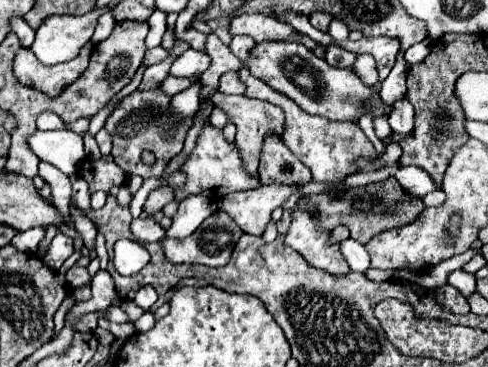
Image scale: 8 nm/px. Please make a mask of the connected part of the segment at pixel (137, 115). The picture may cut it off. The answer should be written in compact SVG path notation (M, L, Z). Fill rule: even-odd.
M150 89L150 91L134 91L132 95L128 95L120 109L116 109L108 119L106 119L106 125L104 129L110 133L110 137L114 139L114 147L112 147L112 155L116 159L116 163L128 173L128 175L140 175L140 177L162 177L162 169L166 169L166 165L170 163L172 157L176 157L180 151L182 151L182 145L184 145L184 135L186 131L190 129L192 125L192 119L188 121L188 125L180 131L180 135L176 135L174 139L170 141L164 141L160 139L160 133L158 129L162 127L162 123L168 119L168 101L170 97L164 95L160 89ZM144 149L150 149L154 155L156 155L156 165L154 167L148 167L142 163L140 159L140 153Z

